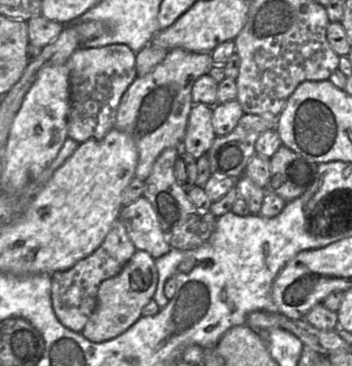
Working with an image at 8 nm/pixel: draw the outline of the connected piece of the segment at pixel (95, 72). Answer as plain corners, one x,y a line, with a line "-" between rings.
124,44
86,49
82,46
67,61
70,82
68,137
79,144
89,139
101,139
115,128
122,95
137,77
136,53

